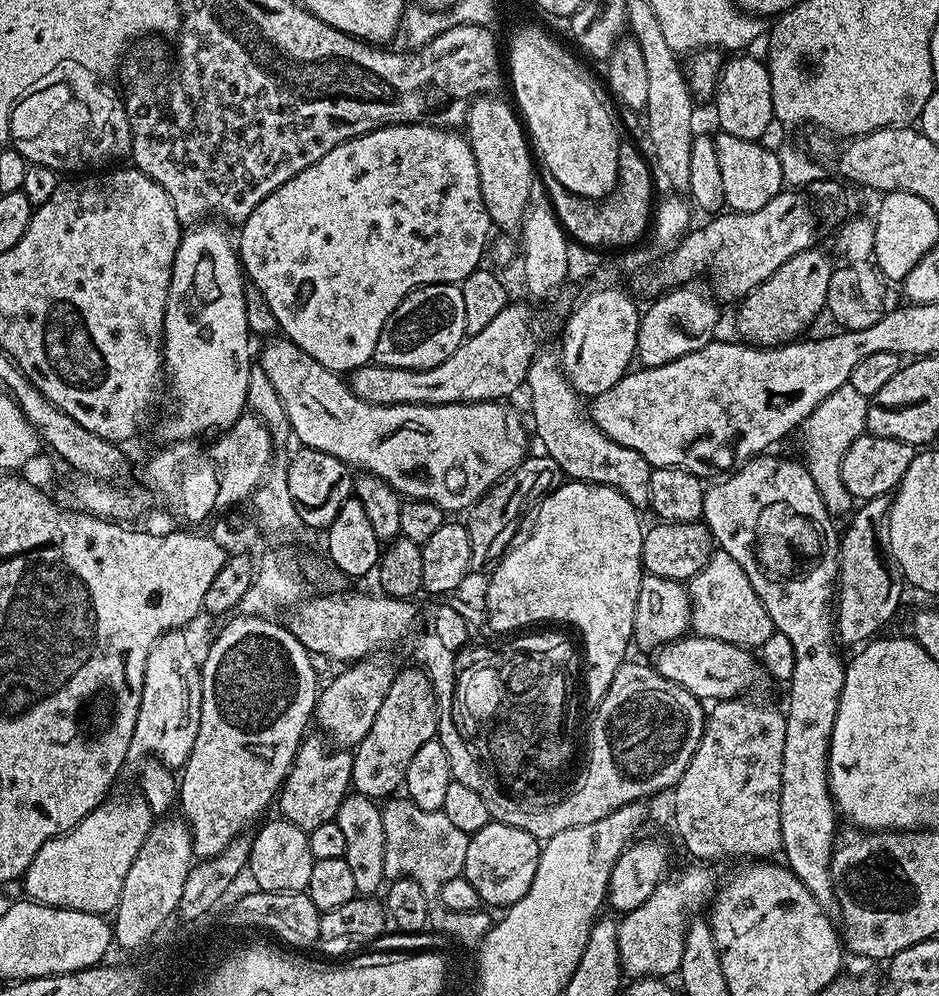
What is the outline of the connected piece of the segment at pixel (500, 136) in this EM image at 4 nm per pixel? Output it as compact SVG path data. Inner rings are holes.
M485 94L483 96L477 96L475 100L472 101L472 105L468 107L468 119L466 121L466 131L467 139L470 141L472 146L472 153L474 154L474 162L478 162L478 178L480 179L480 185L482 186L482 202L486 206L488 211L488 216L491 218L493 225L501 233L512 234L519 229L522 218L524 217L524 209L528 206L529 202L533 199L532 196L532 160L534 164L534 156L530 151L530 140L526 135L526 129L522 123L521 117L518 115L517 109L513 107L511 103L508 104L504 100L495 100L497 97L492 94Z

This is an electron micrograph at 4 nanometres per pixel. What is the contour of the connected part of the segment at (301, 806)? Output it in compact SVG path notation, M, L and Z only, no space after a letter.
M309 735L301 743L278 793L279 815L306 833L322 826L322 822L336 819L338 806L348 795L352 783L352 752L337 750L323 735L315 735Z

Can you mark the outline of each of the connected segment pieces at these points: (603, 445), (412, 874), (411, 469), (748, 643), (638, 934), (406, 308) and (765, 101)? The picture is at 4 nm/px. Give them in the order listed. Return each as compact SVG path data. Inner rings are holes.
M537 351L530 362L526 392L527 388L528 396L532 399L532 420L536 423L535 439L536 436L540 439L544 447L541 449L554 458L554 462L558 462L561 473L569 481L605 484L618 490L636 509L649 507L650 478L654 471L652 465L642 458L642 454L638 454L638 450L630 450L614 442L596 427L580 393L572 389L572 384L564 376L559 351Z
M400 798L385 799L380 810L382 830L386 834L385 877L410 878L422 886L429 898L435 897L444 883L463 873L469 833L458 830L443 810L418 810L410 799L396 799Z
M268 338L263 341L264 349L259 349L258 366L266 370L266 374L270 377L270 382L274 386L274 390L278 390L278 398L282 398L282 406L286 406L286 418L290 418L290 426L292 427L292 436L300 439L299 442L303 447L313 448L314 450L322 450L322 454L330 454L334 458L338 458L341 462L351 466L353 469L359 470L361 473L369 476L377 476L379 480L385 480L393 490L400 493L401 497L410 500L425 500L434 506L438 506L445 514L452 512L463 513L478 502L478 498L482 498L502 479L506 473L513 472L519 464L524 461L524 457L529 455L528 436L530 440L530 432L524 429L524 420L512 408L507 408L507 403L493 402L490 400L481 400L478 404L442 404L442 405L422 405L422 404L402 404L402 405L374 405L369 401L364 401L360 397L356 397L351 387L347 383L344 384L337 373L330 371L326 366L322 366L322 362L318 362L314 358L310 358L310 354L306 354L292 340L287 338Z
M717 551L709 559L708 565L698 574L694 574L692 579L687 581L688 599L692 602L692 622L691 631L696 634L703 633L705 636L715 636L717 640L725 640L731 644L736 644L739 648L749 650L759 649L760 645L766 642L766 638L774 630L772 620L760 607L760 595L750 586L742 566L734 562L725 552Z
M696 862L681 876L665 879L638 910L623 913L618 924L620 967L628 978L672 978L680 971L688 921L693 914L709 907L716 894L718 879L711 867Z
M428 284L424 288L415 288L400 303L398 310L390 314L374 357L377 365L398 368L424 369L446 362L454 350L466 339L466 306L462 302L462 290L459 284Z
M736 54L725 63L721 73L720 81L716 84L716 120L720 123L720 132L725 136L742 138L743 140L763 141L764 135L768 132L768 127L774 124L772 114L772 95L770 94L770 74L768 65L763 59L755 60L752 54Z

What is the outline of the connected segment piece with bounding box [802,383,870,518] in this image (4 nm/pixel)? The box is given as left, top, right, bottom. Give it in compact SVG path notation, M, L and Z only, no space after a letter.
M851 383L844 384L834 394L830 394L810 414L810 418L802 425L804 432L804 448L808 451L806 467L814 478L814 486L818 486L818 494L833 518L847 517L854 508L854 497L846 485L842 483L842 458L846 458L846 450L860 436L865 435L868 423L869 397L858 394Z

